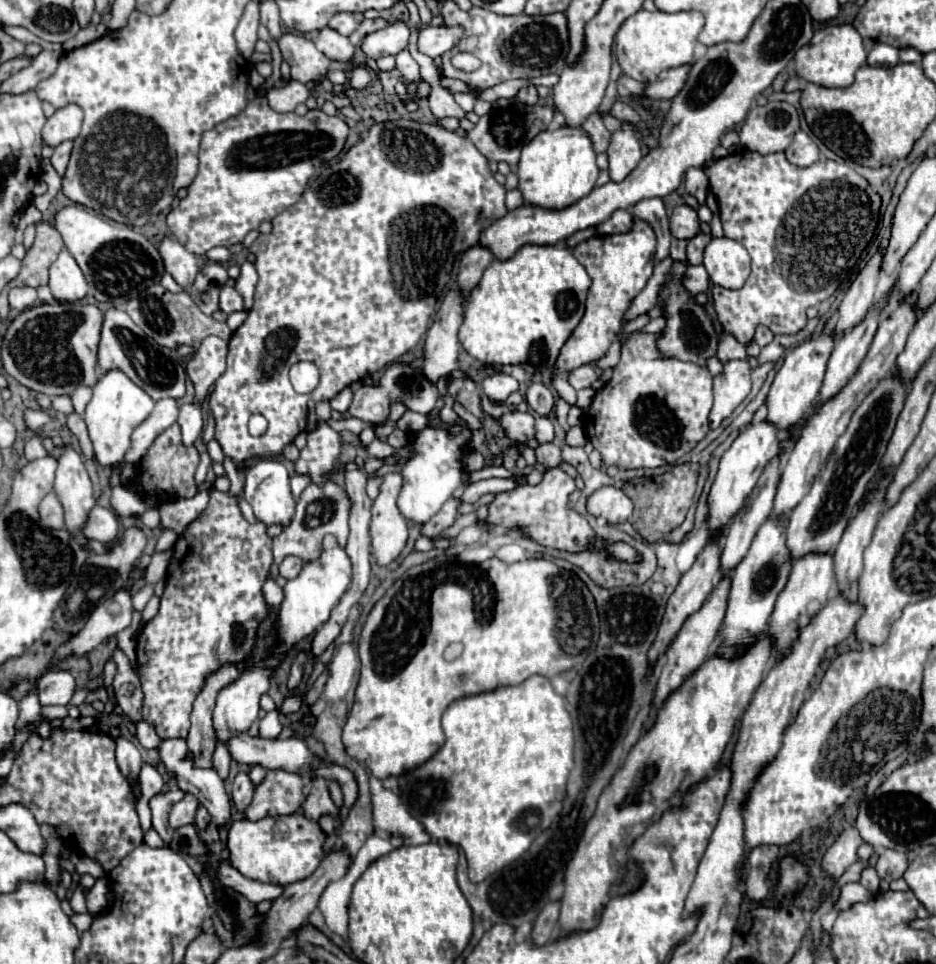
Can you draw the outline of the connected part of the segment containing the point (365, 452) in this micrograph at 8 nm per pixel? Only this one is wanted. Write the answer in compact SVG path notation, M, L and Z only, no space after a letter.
M356 435L356 445L358 445L358 450L360 453L360 459L365 460L368 457L390 457L390 455L394 455L396 453L396 449L394 447L390 447L390 445L384 445L384 442L375 439L370 447L365 449L361 449L359 436Z

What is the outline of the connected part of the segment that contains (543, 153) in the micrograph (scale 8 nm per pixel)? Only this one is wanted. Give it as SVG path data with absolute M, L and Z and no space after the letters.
M560 127L556 131L538 133L518 161L518 189L524 193L524 205L540 205L542 209L564 209L586 197L598 179L596 153L582 129Z

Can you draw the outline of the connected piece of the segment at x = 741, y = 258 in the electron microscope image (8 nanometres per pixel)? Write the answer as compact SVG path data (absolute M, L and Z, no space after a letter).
M712 239L704 251L704 267L714 285L740 289L750 275L750 255L734 239Z

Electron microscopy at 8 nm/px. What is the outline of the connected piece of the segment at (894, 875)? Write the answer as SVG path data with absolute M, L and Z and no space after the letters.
M894 849L882 851L880 857L878 857L878 861L876 861L878 877L880 879L886 879L888 883L894 881L894 879L900 879L904 875L906 867L908 867L906 855L900 853L900 851L894 851Z

